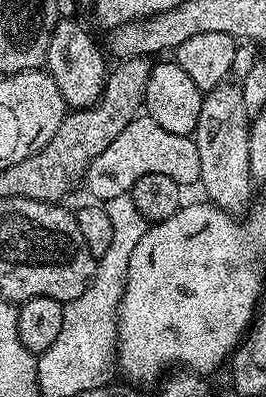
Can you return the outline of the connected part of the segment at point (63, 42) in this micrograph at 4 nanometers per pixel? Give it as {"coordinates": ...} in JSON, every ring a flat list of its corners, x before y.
{"coordinates":[[60,19,58,22,55,23,55,30,52,31,52,39,48,43,48,55,46,56,46,63,44,66,45,72,50,74,50,77,55,80,56,86,60,89,60,95,63,96,63,99,66,101,67,106,70,109,89,109,90,106,95,105,97,101,100,100,102,97,102,88,106,85,106,75,108,72,108,64,106,65,107,58,104,56,102,58,102,53,98,50,98,45,94,42,94,37,92,34,89,33,88,30,85,29,82,25,77,25,76,20,74,19]]}

